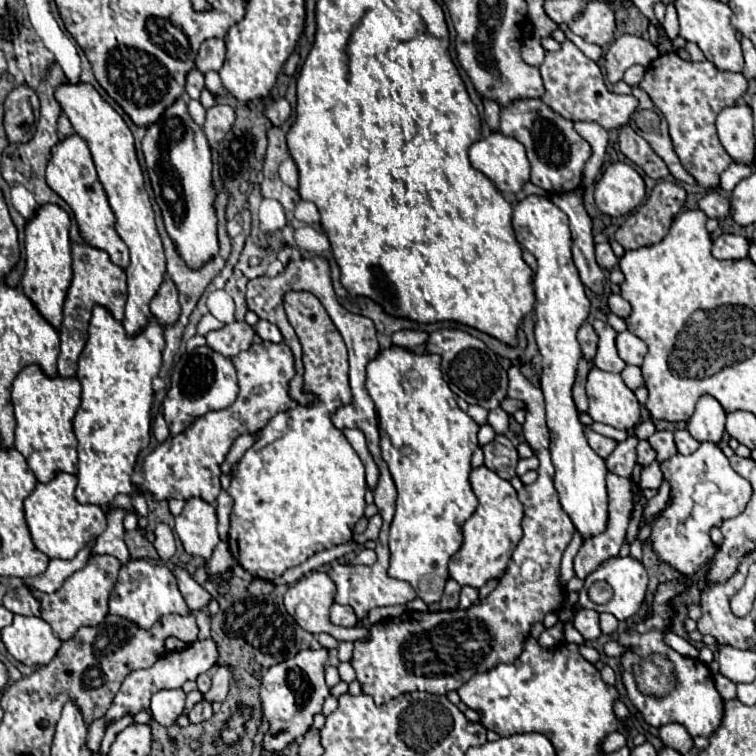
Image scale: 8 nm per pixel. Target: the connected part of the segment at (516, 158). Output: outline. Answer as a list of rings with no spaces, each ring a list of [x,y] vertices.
[[[490,132],[470,148],[470,162],[484,172],[502,194],[516,194],[530,180],[524,146],[502,132]]]

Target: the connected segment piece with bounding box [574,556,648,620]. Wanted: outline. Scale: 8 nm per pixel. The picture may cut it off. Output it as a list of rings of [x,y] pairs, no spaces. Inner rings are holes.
[[[612,556],[612,558],[604,560],[592,574],[586,576],[584,588],[580,590],[580,596],[578,596],[578,602],[574,604],[574,608],[576,610],[580,610],[580,608],[594,608],[596,612],[610,612],[618,620],[626,620],[626,618],[632,618],[640,610],[640,606],[644,602],[644,596],[646,596],[646,586],[648,586],[648,574],[646,574],[646,568],[644,568],[644,564],[640,560],[636,560],[632,556]],[[596,580],[606,580],[612,586],[612,590],[614,590],[612,600],[608,604],[604,604],[604,606],[596,606],[588,598],[588,588]]]

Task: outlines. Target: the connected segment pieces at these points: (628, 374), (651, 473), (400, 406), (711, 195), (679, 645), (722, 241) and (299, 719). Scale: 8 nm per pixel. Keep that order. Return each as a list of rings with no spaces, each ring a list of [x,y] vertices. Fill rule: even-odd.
[[[626,366],[626,368],[622,370],[622,378],[624,378],[624,382],[626,382],[626,386],[628,386],[630,390],[636,390],[636,388],[644,386],[644,378],[642,378],[638,366]]]
[[[652,462],[650,466],[642,468],[640,472],[640,488],[642,490],[658,490],[662,484],[662,472],[660,472],[660,464]]]
[[[390,346],[390,348],[382,348],[378,352],[378,356],[374,360],[368,362],[368,380],[366,380],[366,388],[376,404],[376,412],[378,412],[378,424],[380,424],[380,448],[382,448],[382,458],[386,460],[390,472],[392,472],[392,478],[394,478],[394,484],[398,488],[398,498],[396,498],[396,514],[394,514],[394,520],[390,524],[390,568],[388,568],[388,576],[392,578],[398,578],[398,580],[404,580],[408,582],[416,596],[422,598],[426,604],[432,604],[432,602],[438,602],[442,598],[442,592],[444,592],[444,584],[448,580],[448,560],[460,550],[462,546],[462,526],[464,522],[474,514],[476,506],[478,506],[478,500],[470,488],[470,482],[468,482],[468,476],[470,476],[470,458],[472,458],[472,452],[478,448],[478,440],[476,440],[476,434],[478,434],[478,424],[458,408],[456,404],[456,396],[454,392],[450,390],[450,386],[444,382],[442,378],[442,372],[440,372],[440,362],[442,358],[438,354],[416,354],[416,352],[410,352],[408,348],[402,348],[402,346]]]
[[[708,192],[706,196],[700,198],[698,208],[708,216],[708,218],[716,218],[716,220],[724,220],[730,214],[730,202],[726,196],[718,194],[718,192]]]
[[[668,632],[666,634],[666,644],[668,646],[672,646],[676,652],[680,652],[682,656],[688,656],[688,658],[698,658],[698,648],[694,646],[694,644],[690,644],[688,640],[684,640],[684,638],[680,638],[680,636],[676,636],[674,632]]]
[[[722,234],[714,240],[712,256],[718,260],[740,260],[748,258],[748,240],[744,236]]]
[[[324,648],[320,650],[300,650],[294,658],[288,658],[276,666],[272,666],[260,686],[262,696],[262,708],[264,718],[270,722],[270,730],[264,738],[264,750],[266,752],[280,752],[284,746],[288,746],[292,740],[302,738],[308,728],[312,726],[314,714],[322,710],[322,704],[326,700],[328,686],[324,682],[324,666],[328,660],[328,652]]]

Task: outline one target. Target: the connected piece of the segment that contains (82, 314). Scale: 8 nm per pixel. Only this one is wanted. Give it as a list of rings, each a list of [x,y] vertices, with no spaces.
[[[72,244],[72,268],[74,278],[66,294],[64,302],[64,320],[60,328],[60,356],[58,356],[58,374],[60,376],[76,376],[78,368],[78,356],[84,350],[86,338],[88,338],[88,320],[92,314],[94,304],[100,304],[108,310],[112,310],[114,318],[124,318],[124,304],[126,304],[126,274],[120,266],[112,264],[108,254],[100,248],[94,248],[90,244]]]

